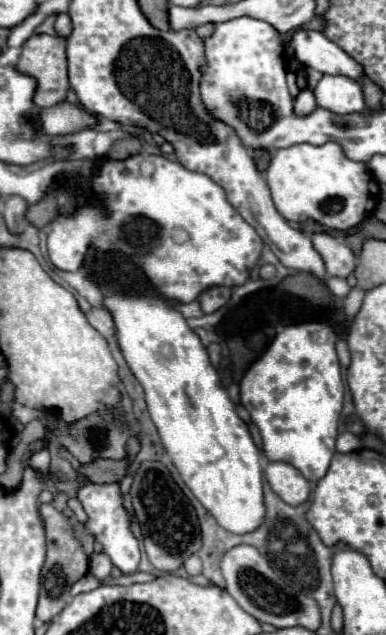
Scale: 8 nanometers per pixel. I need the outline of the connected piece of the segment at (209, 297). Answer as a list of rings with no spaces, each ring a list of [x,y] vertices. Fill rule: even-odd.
[[[212,286],[212,288],[208,288],[208,290],[204,290],[200,294],[198,302],[200,302],[202,312],[210,314],[210,312],[222,308],[228,302],[228,298],[230,298],[230,288],[226,288],[226,286]]]

